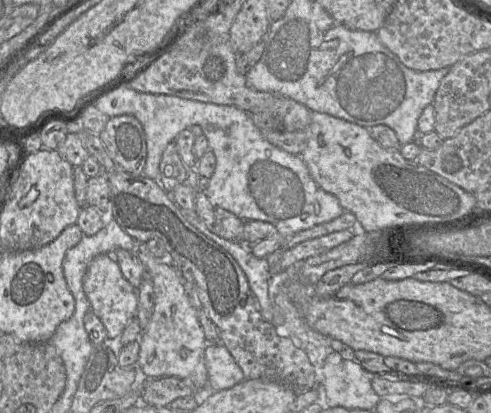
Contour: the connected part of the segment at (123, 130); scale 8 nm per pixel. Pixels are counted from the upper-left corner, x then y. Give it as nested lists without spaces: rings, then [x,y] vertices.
[[[132,115],[110,117],[99,137],[110,157],[125,172],[142,175],[147,146],[142,125]]]

